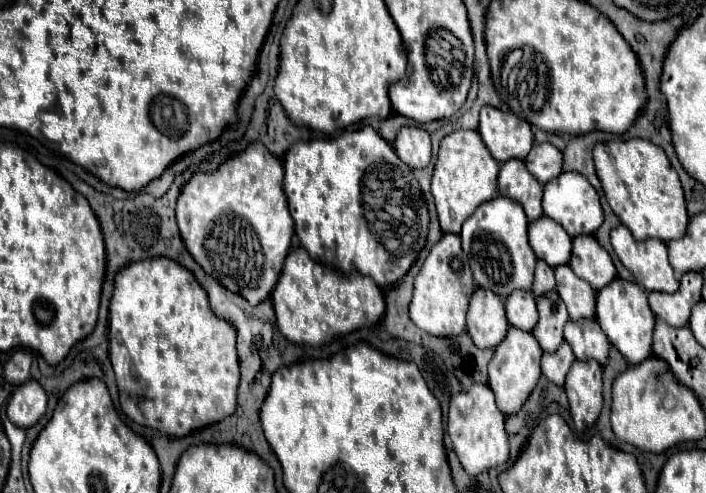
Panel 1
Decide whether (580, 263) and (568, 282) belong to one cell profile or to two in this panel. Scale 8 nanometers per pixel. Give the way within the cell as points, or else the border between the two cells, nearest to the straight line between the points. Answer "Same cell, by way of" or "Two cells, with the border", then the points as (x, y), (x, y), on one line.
Two cells, with the border (568, 264), (571, 267), (571, 270), (579, 278), (582, 278), (583, 280), (585, 280), (585, 282), (588, 282), (596, 291)

